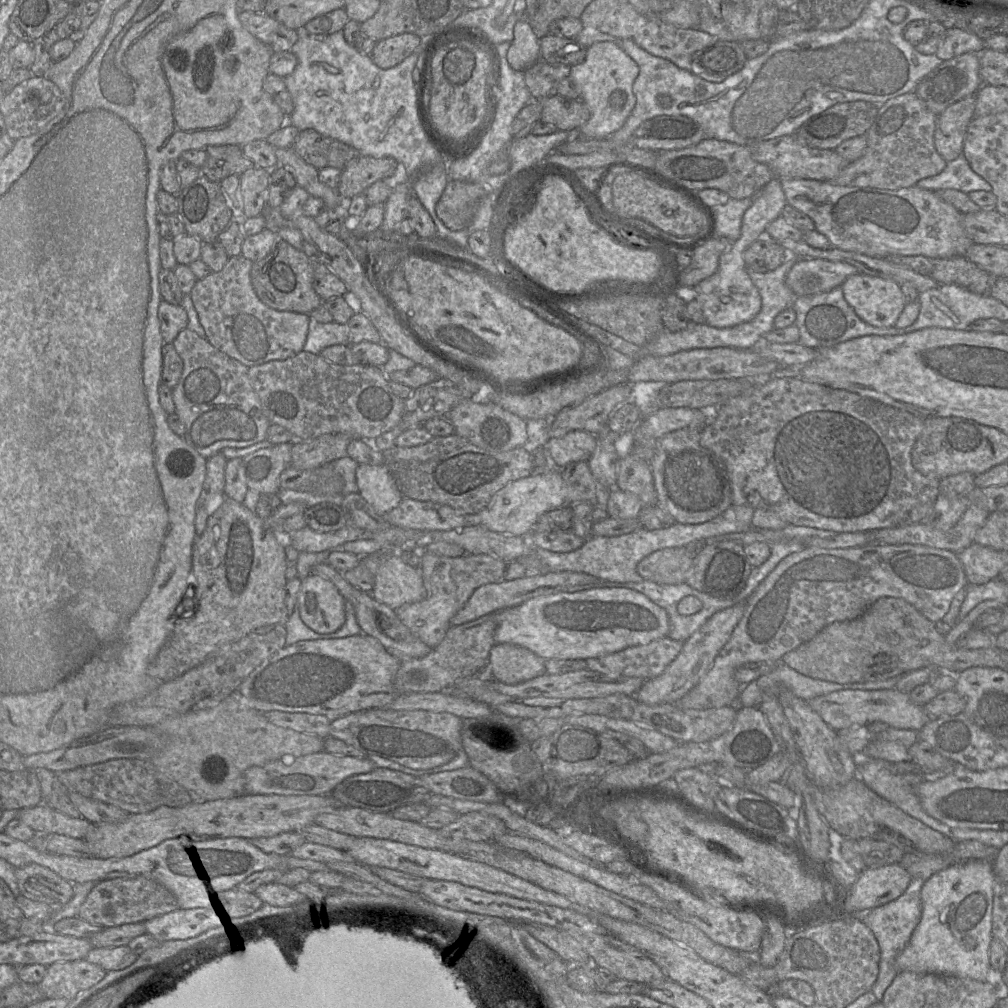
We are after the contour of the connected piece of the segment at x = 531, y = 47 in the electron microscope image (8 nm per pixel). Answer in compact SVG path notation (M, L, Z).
M519 19L514 26L514 39L507 52L507 61L516 71L524 72L540 61L540 42L527 19Z

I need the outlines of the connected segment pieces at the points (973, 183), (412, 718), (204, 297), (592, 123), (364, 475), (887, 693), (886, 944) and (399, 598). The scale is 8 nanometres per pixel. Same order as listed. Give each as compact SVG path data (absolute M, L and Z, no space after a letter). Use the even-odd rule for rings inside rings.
M963 154L947 162L939 174L922 179L915 185L929 191L953 189L965 194L980 190L991 191L990 184L971 169Z
M376 708L348 714L330 722L330 737L342 740L367 756L386 758L413 770L428 770L445 764L461 749L463 719L448 712Z
M244 256L229 257L218 272L198 279L190 297L207 341L247 367L272 360L285 360L303 351L309 314L274 310L263 304L251 284L252 261Z
M608 41L592 44L586 48L583 62L569 67L569 77L590 112L588 121L579 128L583 137L609 137L623 126L636 104L633 83L638 74L637 63L621 47Z
M359 464L356 469L358 493L381 516L397 507L403 495L387 467Z
M896 689L839 690L807 701L809 706L835 731L883 722L896 729L920 731L930 720L924 707L914 704L909 693Z
M912 878L905 892L898 898L881 906L853 914L865 923L874 933L880 947L879 974L872 986L872 992L881 1001L886 989L897 975L896 958L909 942L922 915L921 889L924 880Z
M392 552L387 553L386 559L380 564L371 594L375 600L395 611L395 609L404 604L422 600L426 595L426 589L419 568L417 569L406 564L400 557L400 553Z

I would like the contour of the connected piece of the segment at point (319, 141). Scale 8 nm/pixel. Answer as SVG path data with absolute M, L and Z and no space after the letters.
M312 129L299 131L291 148L317 170L326 167L343 170L351 160L360 155L354 147Z

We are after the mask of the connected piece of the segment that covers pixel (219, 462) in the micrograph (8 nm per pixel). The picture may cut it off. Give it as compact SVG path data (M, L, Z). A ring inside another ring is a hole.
M217 453L206 461L206 476L202 491L196 501L195 531L197 537L204 532L209 517L218 510L225 499L225 466L227 461L222 453Z

